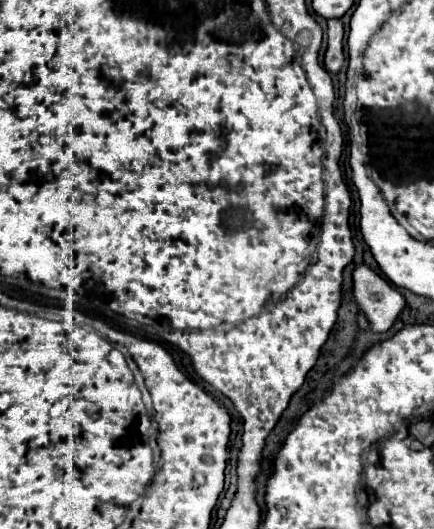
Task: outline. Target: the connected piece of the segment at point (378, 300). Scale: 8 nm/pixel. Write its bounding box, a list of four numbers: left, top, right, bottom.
[354,264,406,332]

